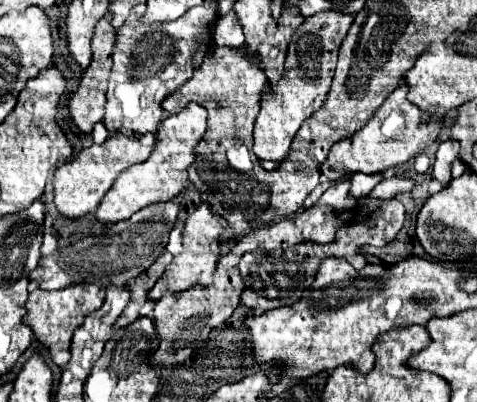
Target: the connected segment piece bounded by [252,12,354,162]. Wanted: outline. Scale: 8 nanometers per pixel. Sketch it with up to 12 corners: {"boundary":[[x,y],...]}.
{"boundary":[[320,12],[266,86],[254,154],[282,162],[326,100],[354,18]]}

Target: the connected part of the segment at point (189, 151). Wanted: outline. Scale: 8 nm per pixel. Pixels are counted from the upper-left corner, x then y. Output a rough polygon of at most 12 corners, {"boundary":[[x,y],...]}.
{"boundary":[[188,104],[162,120],[154,152],[116,178],[96,210],[120,222],[182,194],[206,132]]}

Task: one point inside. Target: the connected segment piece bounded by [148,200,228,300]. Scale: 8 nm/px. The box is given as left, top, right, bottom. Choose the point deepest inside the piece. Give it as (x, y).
(201, 251)

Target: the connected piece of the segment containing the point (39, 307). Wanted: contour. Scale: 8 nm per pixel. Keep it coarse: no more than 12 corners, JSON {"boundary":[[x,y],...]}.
{"boundary":[[98,286],[34,290],[24,322],[64,368]]}

